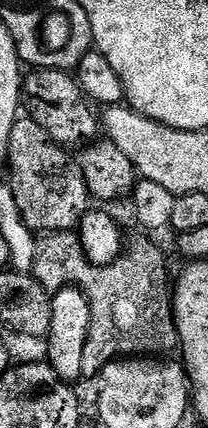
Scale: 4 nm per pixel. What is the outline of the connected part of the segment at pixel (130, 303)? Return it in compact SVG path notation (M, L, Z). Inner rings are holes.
M76 232L46 233L37 242L37 254L33 264L33 276L50 294L57 293L60 289L70 287L81 289L89 300L92 311L91 327L89 328L89 342L83 347L82 378L96 378L113 361L122 358L160 358L169 355L179 345L179 331L177 320L173 318L173 291L169 265L161 254L161 249L153 241L145 237L128 238L123 252L117 260L110 265L97 265L89 260L87 251L83 247L80 236Z

